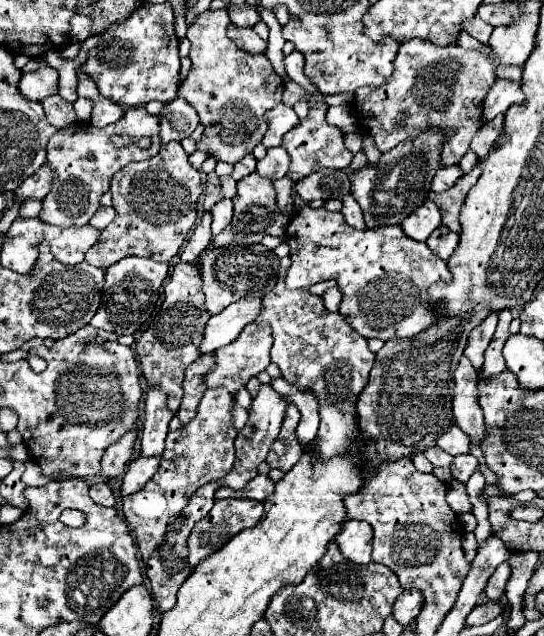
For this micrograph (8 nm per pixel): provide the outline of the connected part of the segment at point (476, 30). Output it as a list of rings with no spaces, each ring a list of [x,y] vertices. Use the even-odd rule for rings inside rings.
[[[474,17],[474,21],[468,21],[466,23],[466,29],[464,31],[468,31],[478,41],[488,41],[490,35],[492,35],[492,29],[494,27],[490,23],[484,23],[480,17]]]

